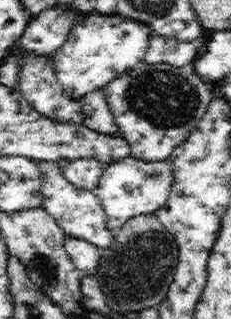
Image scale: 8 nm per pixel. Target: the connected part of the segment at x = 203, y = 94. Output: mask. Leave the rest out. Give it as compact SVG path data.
M145 61L117 75L103 87L107 105L114 115L118 133L129 143L132 156L145 163L169 161L171 154L193 135L197 125L210 109L214 101L212 84L199 77L195 71L186 67L177 67L173 63L148 63Z

